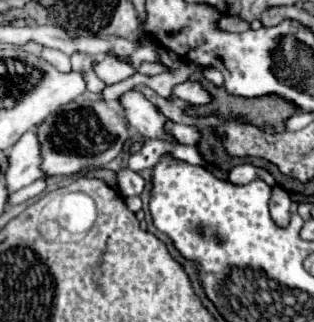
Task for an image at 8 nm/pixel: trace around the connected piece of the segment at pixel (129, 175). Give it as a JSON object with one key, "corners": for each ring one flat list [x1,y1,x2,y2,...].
{"corners":[[121,170,117,172,117,180,119,180,119,192,121,196,141,196,143,188,145,188,145,180,133,172,133,170]]}

